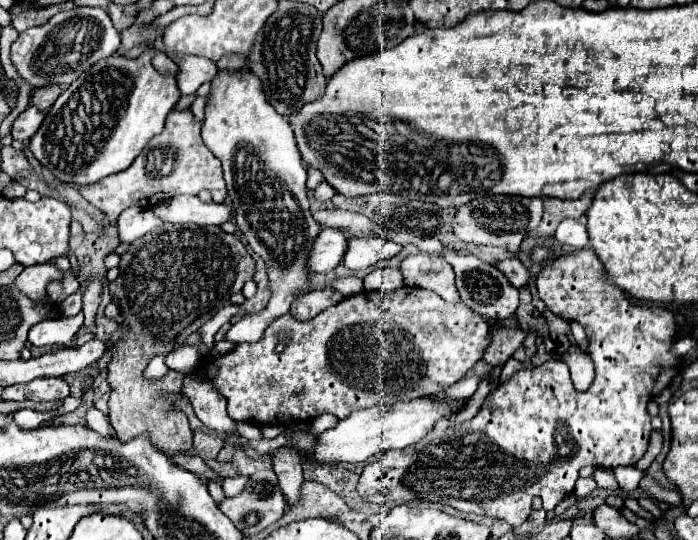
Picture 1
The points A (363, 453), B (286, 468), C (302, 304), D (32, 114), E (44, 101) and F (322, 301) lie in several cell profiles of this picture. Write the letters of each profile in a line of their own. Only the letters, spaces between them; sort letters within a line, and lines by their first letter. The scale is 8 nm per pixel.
A
B
C F
D
E

